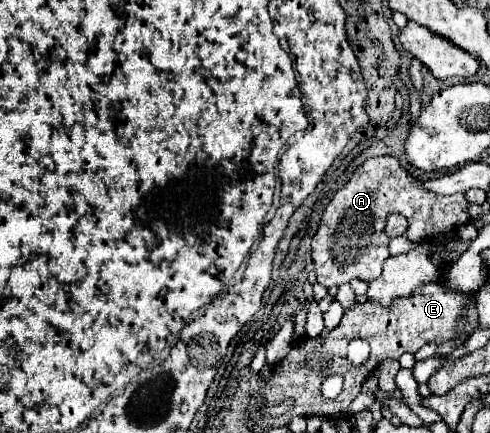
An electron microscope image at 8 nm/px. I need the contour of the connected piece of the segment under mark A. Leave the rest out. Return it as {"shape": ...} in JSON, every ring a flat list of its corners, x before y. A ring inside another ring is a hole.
{"shape":[[374,157,354,171,352,179,334,195,328,203,320,229,312,239,312,261,316,267,318,283,324,287,350,283,352,279,374,281,382,273,382,263,388,255,388,237,382,233,386,217,390,213,402,213,410,221,404,237,410,241,432,239,436,233,456,231,462,223,470,219,468,201,464,193,436,195,418,189,418,183,408,175,404,167,398,165,396,157]]}

